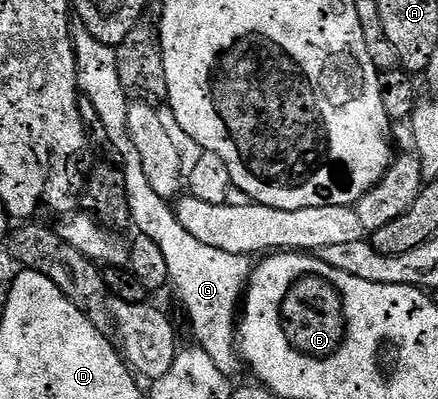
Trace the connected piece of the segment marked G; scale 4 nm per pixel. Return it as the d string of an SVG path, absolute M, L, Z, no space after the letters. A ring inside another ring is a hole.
M79 24L72 26L72 47L76 53L76 85L79 93L90 100L90 104L94 104L98 120L102 120L106 128L106 136L110 136L115 157L124 168L131 225L137 226L135 229L139 233L150 236L150 240L158 244L166 260L171 289L176 289L188 313L188 322L196 337L195 345L205 350L220 372L235 376L240 366L242 370L242 359L238 353L238 311L242 306L248 279L252 277L253 259L246 254L210 248L210 244L202 244L202 240L190 236L190 232L178 224L175 209L166 199L158 196L150 180L146 180L146 172L142 172L142 156L138 156L134 140L130 140L130 128L126 124L130 95L122 88L122 80L118 76L116 47L102 44L102 40L94 40L94 36L90 36L90 32L86 32L86 28Z

